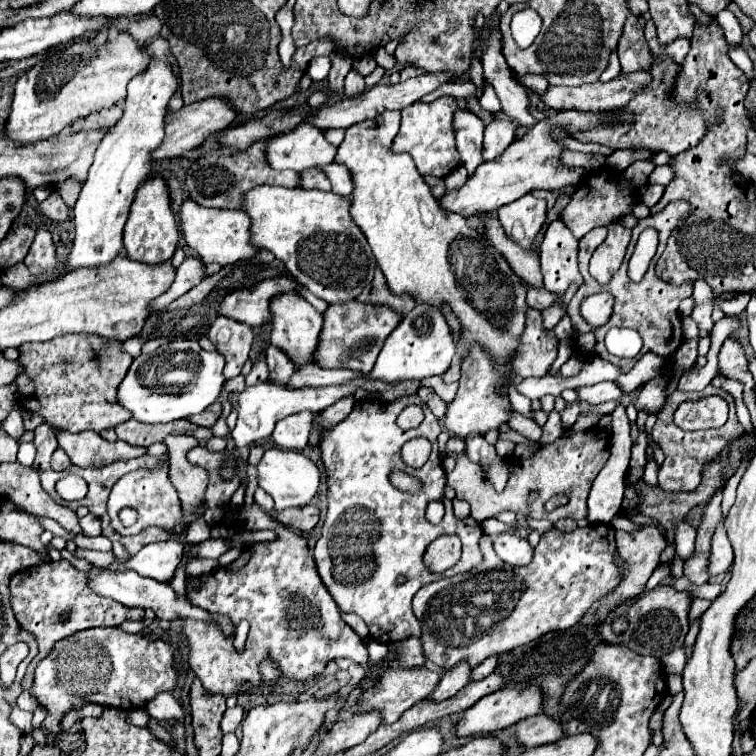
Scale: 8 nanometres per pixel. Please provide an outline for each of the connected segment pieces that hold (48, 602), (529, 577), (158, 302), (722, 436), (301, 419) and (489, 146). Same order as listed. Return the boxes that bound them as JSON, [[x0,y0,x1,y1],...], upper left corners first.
[[9,559,145,689],[413,525,621,669],[149,259,203,313],[653,385,743,491],[273,411,315,449],[483,119,515,161]]

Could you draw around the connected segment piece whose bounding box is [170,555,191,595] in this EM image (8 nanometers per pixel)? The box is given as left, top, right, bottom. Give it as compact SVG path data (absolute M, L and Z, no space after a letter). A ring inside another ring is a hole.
M183 555L183 559L181 559L181 563L179 563L174 578L170 583L171 587L178 595L186 595L185 565L187 565L189 559L191 559L191 555Z

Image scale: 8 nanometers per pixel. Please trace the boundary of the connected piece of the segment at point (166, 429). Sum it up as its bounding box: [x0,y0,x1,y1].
[115,419,213,447]

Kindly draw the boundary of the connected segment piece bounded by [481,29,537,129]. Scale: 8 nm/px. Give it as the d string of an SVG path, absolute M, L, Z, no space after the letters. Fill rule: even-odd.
M497 29L489 33L489 37L485 39L485 45L481 47L481 63L485 69L487 81L493 85L503 105L503 113L515 119L519 125L531 129L537 121L529 113L529 93L511 75L511 69L507 67L505 57L501 53L501 33Z

